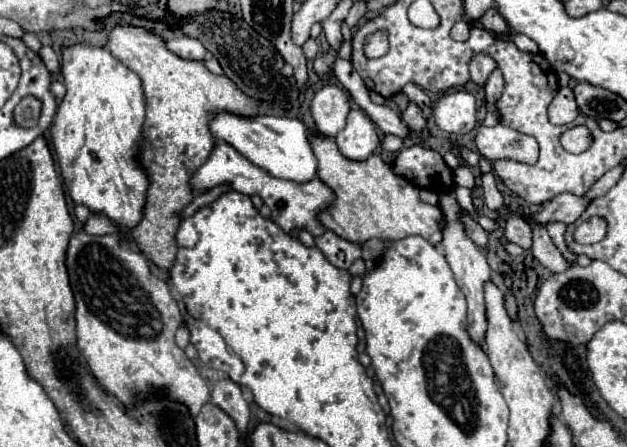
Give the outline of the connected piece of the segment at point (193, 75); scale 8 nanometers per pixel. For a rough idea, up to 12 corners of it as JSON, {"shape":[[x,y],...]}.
{"shape":[[146,28],[108,32],[110,54],[144,88],[140,164],[150,178],[132,238],[174,266],[190,178],[220,112],[258,100]]}

